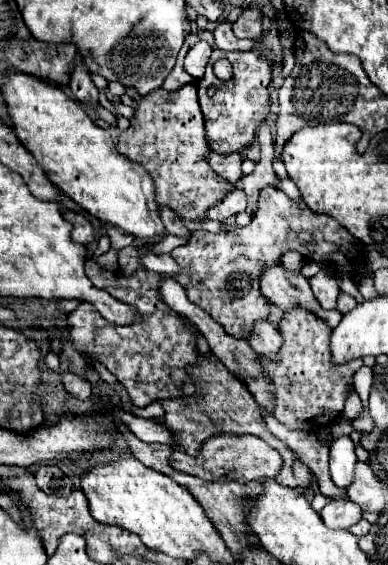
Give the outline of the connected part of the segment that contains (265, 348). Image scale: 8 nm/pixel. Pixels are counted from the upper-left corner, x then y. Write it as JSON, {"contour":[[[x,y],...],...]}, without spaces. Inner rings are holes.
{"contour":[[[260,320],[260,322],[256,322],[254,332],[252,332],[252,336],[248,338],[248,344],[250,344],[260,356],[268,356],[268,360],[276,362],[276,360],[278,360],[276,352],[280,350],[282,340],[280,340],[278,330],[276,330],[270,322]]]}

